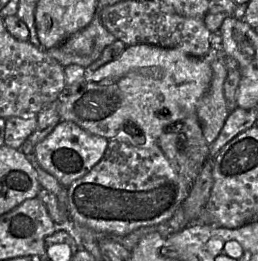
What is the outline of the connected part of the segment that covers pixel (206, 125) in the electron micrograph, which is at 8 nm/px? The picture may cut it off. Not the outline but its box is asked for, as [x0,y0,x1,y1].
[196,50,230,144]

